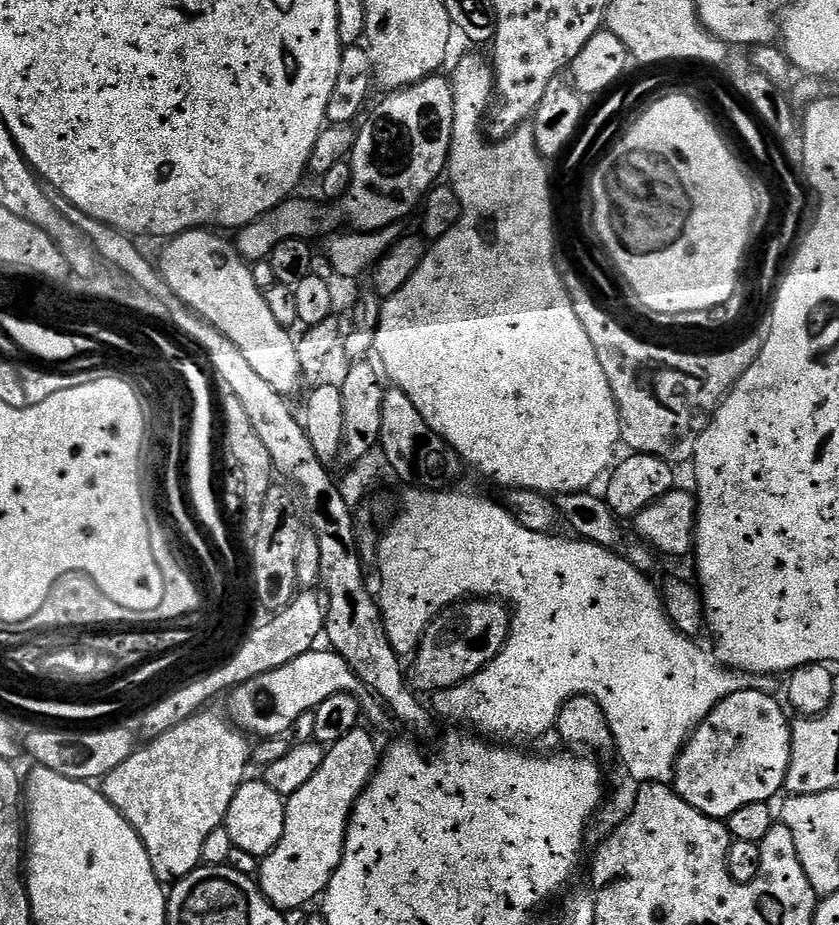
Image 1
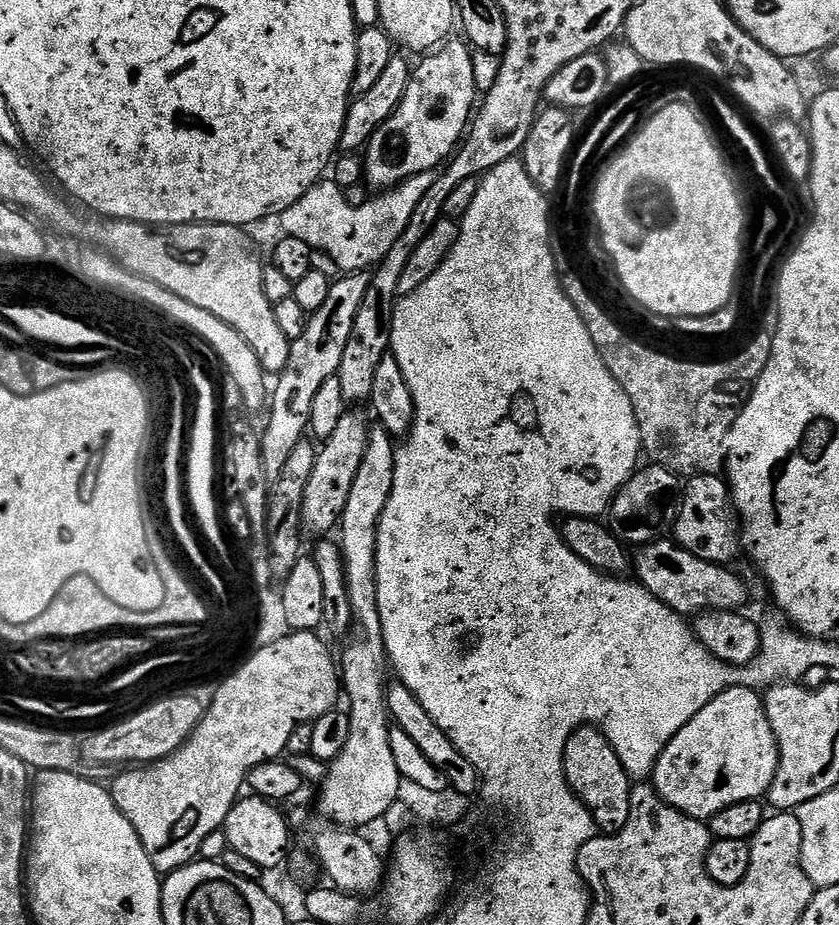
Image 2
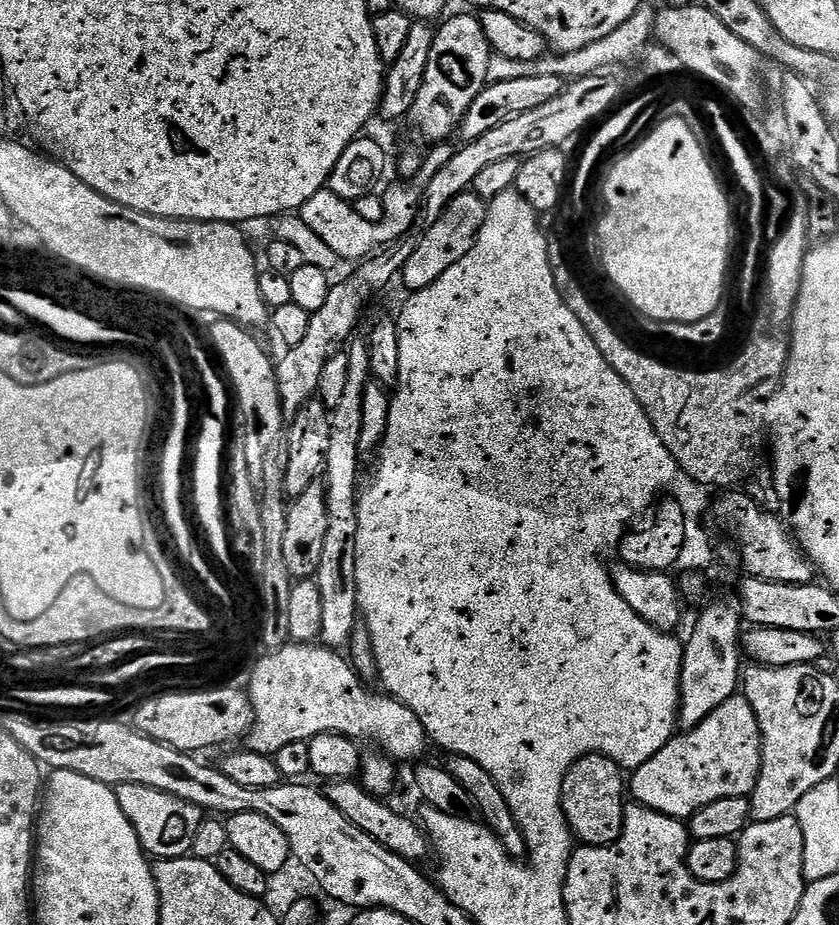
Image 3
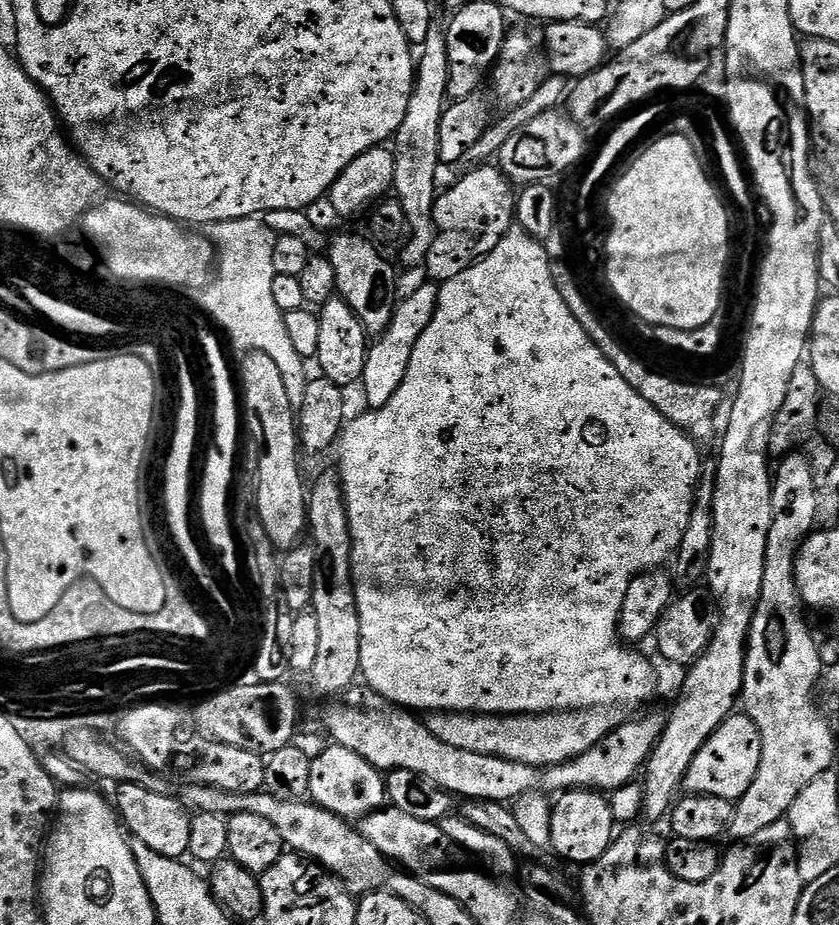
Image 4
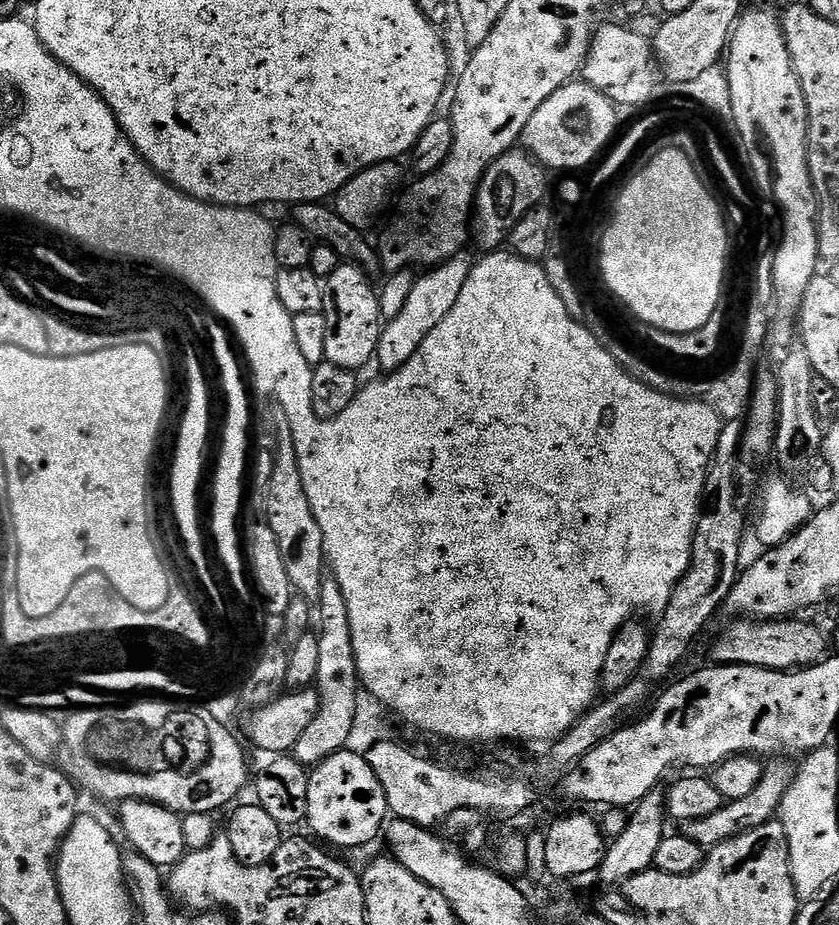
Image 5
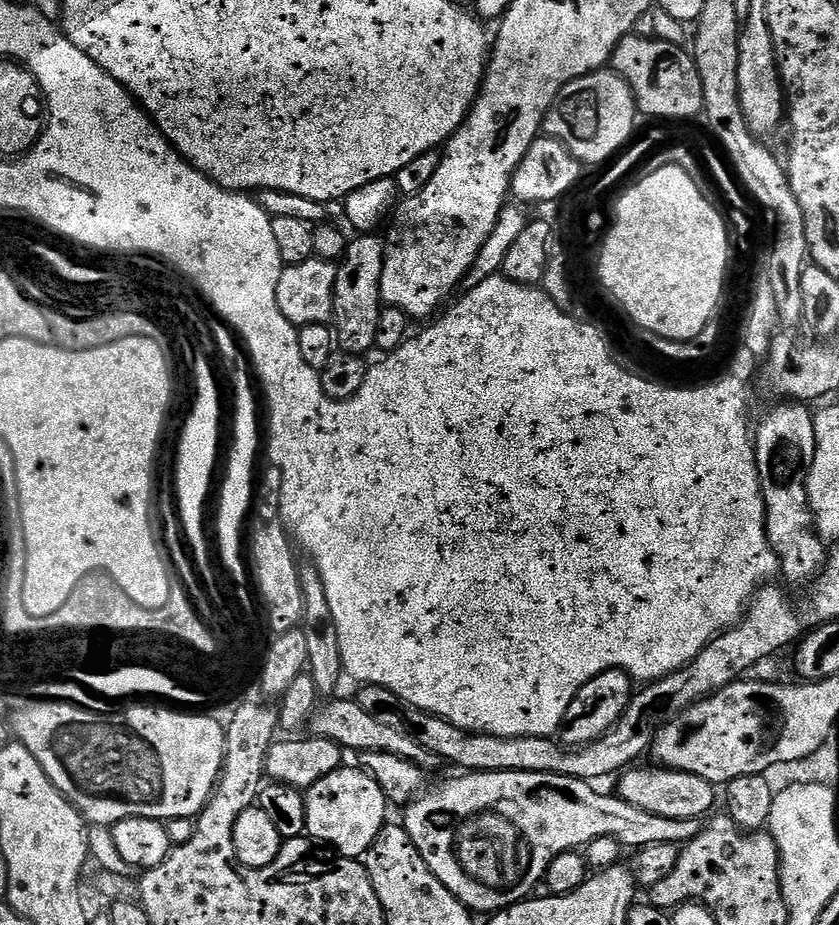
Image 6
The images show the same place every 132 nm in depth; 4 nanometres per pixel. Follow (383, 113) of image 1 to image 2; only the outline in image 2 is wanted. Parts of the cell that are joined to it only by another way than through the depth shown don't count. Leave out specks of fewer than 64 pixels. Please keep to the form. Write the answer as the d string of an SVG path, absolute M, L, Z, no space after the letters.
M449 39L443 46L425 55L421 59L425 60L420 65L412 68L412 77L408 79L406 94L398 110L394 110L394 114L390 114L390 118L386 118L386 122L382 122L382 126L378 126L376 133L368 140L362 152L363 171L366 173L367 183L373 189L393 189L411 176L441 167L457 151L474 115L474 105L478 100L471 61L473 49L463 39L460 40Z

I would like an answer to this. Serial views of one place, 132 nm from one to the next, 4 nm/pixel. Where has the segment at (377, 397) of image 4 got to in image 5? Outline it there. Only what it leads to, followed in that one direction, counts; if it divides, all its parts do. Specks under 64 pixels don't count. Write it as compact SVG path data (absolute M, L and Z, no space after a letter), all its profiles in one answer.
M461 254L452 256L427 269L423 274L417 275L414 290L410 290L410 298L406 298L402 310L398 310L396 317L387 321L380 329L375 363L381 364L385 373L396 372L402 366L406 366L406 362L414 358L418 346L426 342L430 330L434 330L434 326L438 326L438 322L442 322L442 318L446 318L450 310L454 310L454 302L458 302L462 286L466 286L466 278L470 278L473 263L473 257Z

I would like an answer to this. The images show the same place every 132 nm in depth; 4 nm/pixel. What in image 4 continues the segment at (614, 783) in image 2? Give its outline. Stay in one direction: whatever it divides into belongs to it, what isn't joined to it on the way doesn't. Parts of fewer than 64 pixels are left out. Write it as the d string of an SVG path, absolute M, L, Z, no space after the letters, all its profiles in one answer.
M571 788L568 792L559 793L552 804L550 848L561 861L587 866L606 854L617 828L618 822L605 793L591 788Z

